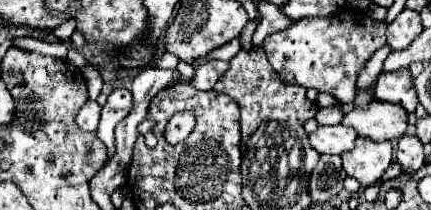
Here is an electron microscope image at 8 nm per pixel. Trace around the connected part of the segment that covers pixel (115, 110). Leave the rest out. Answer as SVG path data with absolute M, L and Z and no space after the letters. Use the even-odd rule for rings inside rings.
M126 87L114 89L112 95L108 97L108 103L102 107L100 125L96 129L96 135L106 145L106 151L108 151L106 163L114 157L114 151L116 151L114 129L130 113L130 109L132 109L132 93Z

